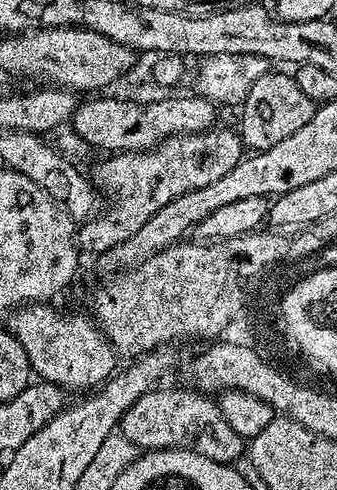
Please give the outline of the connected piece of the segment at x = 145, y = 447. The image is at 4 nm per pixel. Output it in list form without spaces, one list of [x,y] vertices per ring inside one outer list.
[[[160,386],[154,391],[145,393],[139,398],[119,422],[121,434],[143,451],[188,451],[197,453],[197,457],[209,457],[209,461],[217,461],[231,465],[236,459],[245,455],[245,440],[225,421],[218,402],[210,394],[198,389],[185,391],[181,387]]]

